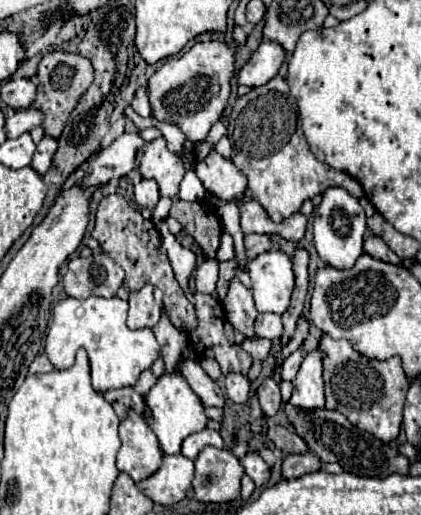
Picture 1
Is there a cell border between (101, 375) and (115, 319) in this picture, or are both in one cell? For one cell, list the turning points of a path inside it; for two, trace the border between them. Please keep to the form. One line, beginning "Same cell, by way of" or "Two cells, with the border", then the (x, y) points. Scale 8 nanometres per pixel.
Same cell, by way of (108, 347)

